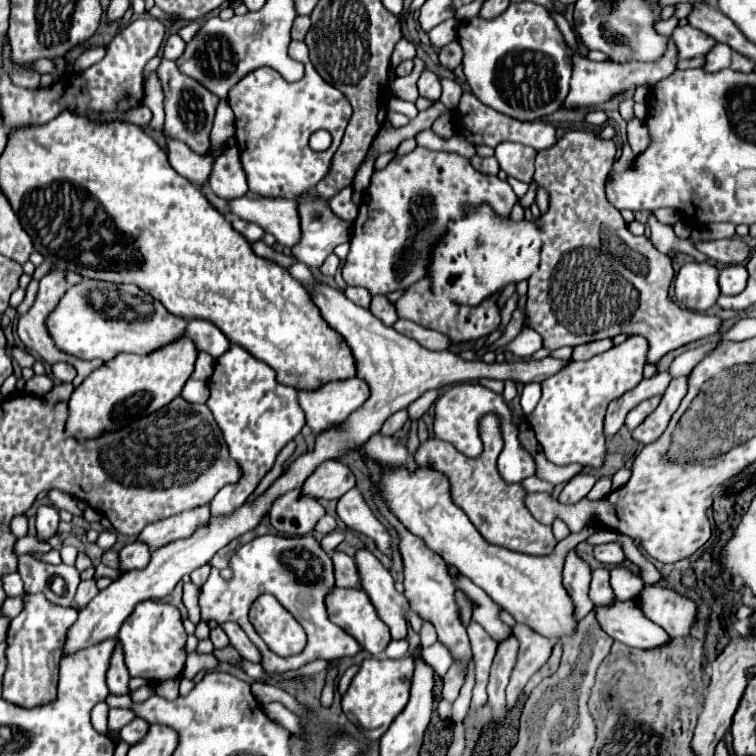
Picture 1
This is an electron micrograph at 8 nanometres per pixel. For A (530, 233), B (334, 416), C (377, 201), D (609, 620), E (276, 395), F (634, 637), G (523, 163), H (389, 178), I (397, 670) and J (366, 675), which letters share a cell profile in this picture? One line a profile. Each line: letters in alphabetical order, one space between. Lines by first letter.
A
B
C H
D F
E
G
I J

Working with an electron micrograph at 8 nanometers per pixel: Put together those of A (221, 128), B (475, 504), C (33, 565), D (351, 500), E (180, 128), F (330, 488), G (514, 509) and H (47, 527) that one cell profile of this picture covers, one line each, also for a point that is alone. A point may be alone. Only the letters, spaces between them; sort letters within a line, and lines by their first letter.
A
B G
C
D
E
F
H

